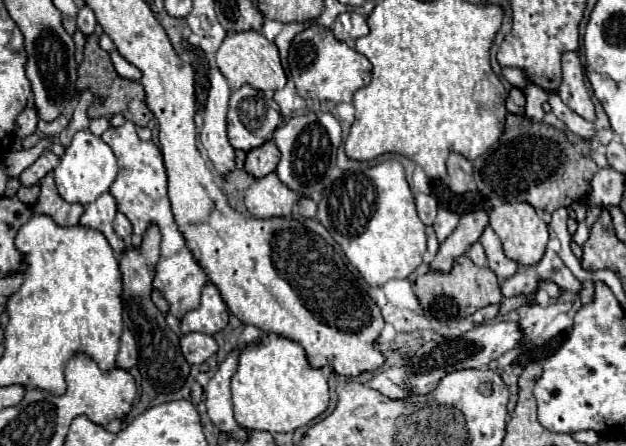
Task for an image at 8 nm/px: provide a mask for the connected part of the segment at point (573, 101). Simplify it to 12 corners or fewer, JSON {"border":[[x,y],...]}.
{"border":[[563,53],[563,81],[555,93],[577,115],[595,121],[583,65]]}

